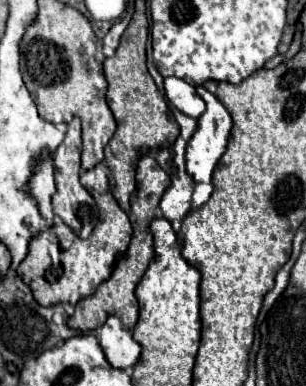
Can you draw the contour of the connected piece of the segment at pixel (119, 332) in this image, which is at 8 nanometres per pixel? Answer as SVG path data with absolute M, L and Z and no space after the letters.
M109 317L97 331L97 339L111 367L129 369L141 357L141 345L133 339L131 331L121 325L119 317Z

